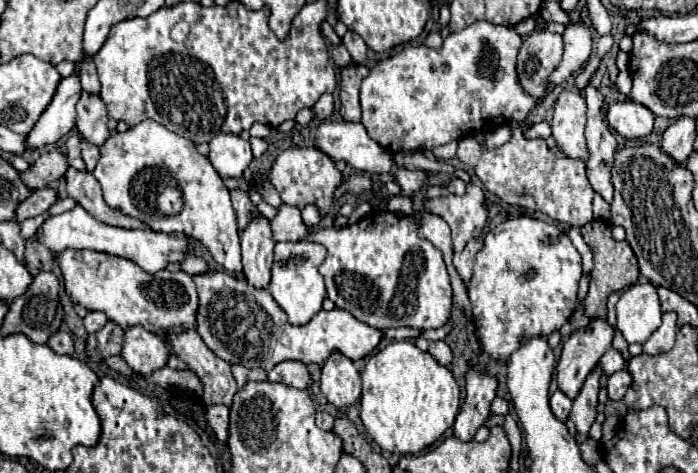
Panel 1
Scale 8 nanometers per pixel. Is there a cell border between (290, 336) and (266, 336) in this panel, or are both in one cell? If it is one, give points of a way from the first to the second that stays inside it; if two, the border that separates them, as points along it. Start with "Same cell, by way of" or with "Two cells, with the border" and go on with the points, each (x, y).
Same cell, by way of (279, 330)

